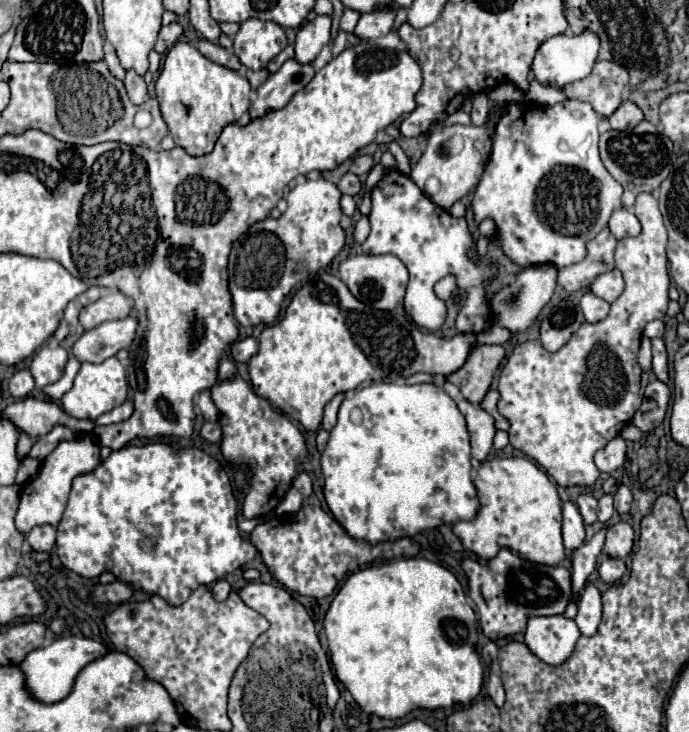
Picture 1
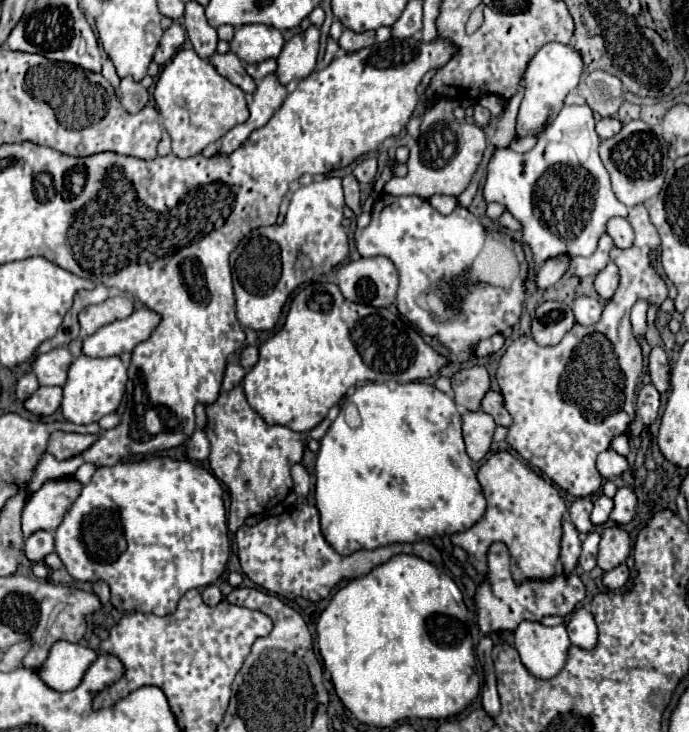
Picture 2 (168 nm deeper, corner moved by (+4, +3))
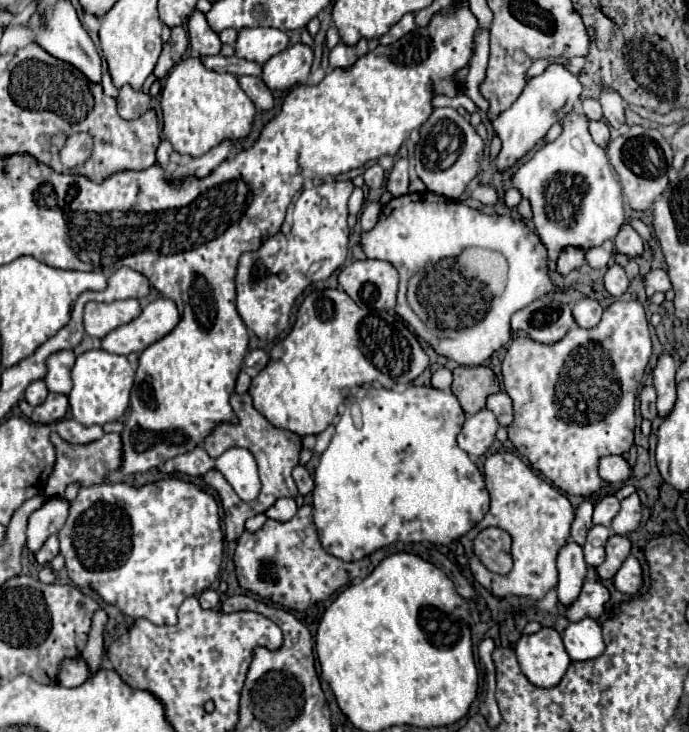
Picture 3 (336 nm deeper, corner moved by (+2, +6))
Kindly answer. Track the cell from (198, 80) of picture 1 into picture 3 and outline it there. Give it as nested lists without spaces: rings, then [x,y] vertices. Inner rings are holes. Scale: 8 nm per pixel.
[[[186,57],[178,65],[172,67],[172,71],[166,75],[162,91],[160,91],[160,109],[162,109],[162,121],[164,121],[164,135],[172,143],[172,147],[178,153],[186,153],[192,157],[200,157],[208,153],[214,145],[218,145],[222,139],[242,139],[250,133],[252,121],[254,121],[254,103],[250,97],[240,89],[238,79],[232,73],[218,73],[208,69],[200,57]]]

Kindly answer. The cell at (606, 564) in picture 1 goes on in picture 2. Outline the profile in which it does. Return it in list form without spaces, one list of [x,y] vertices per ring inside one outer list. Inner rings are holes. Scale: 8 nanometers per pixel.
[[[620,564],[614,570],[604,572],[604,586],[608,590],[618,590],[628,582],[628,578],[630,578],[630,568],[626,564]]]

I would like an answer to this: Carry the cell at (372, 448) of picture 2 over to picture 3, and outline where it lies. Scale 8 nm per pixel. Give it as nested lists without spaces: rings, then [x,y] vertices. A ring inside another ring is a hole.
[[[410,385],[398,393],[384,387],[364,387],[358,391],[351,411],[354,423],[344,411],[314,471],[314,523],[322,547],[330,555],[342,561],[356,561],[394,541],[448,545],[482,521],[490,497],[482,473],[456,443],[466,413],[452,391]]]

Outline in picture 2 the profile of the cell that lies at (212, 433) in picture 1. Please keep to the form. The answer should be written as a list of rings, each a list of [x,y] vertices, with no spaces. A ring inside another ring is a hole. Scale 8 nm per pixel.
[[[196,430],[190,442],[186,442],[184,456],[192,462],[204,462],[208,458],[208,452],[210,452],[210,444],[206,440],[206,434],[202,430]]]

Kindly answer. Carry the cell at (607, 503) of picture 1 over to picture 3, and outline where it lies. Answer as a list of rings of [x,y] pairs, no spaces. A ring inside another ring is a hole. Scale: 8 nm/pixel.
[[[606,495],[598,501],[598,505],[594,507],[594,523],[598,525],[604,525],[604,527],[610,527],[614,515],[618,513],[620,509],[620,501],[614,497],[614,495]]]

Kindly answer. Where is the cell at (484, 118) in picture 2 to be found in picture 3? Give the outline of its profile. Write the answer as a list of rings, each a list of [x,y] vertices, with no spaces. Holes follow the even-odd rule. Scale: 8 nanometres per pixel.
[[[552,61],[542,75],[532,77],[526,83],[524,91],[520,93],[520,97],[512,103],[512,107],[502,111],[492,121],[492,129],[502,141],[502,151],[500,151],[498,159],[496,159],[496,167],[498,169],[508,169],[522,155],[526,155],[546,135],[546,131],[556,121],[560,121],[566,113],[572,111],[574,103],[580,99],[580,93],[582,93],[582,85],[580,85],[578,77],[574,73],[570,73],[568,67],[562,65],[562,63]]]

